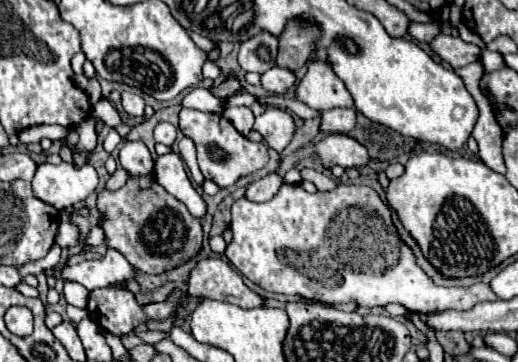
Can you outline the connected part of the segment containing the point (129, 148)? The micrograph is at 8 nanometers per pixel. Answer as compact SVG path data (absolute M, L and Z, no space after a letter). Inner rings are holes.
M127 141L119 151L119 163L129 177L145 177L153 173L153 157L141 141Z

